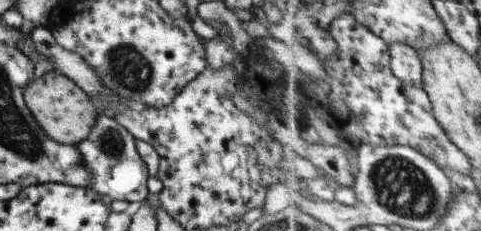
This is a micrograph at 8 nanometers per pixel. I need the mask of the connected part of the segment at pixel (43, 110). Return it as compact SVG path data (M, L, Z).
M51 71L34 79L24 88L23 98L28 109L48 137L58 143L74 144L88 138L100 112L91 104L84 90L59 72Z

